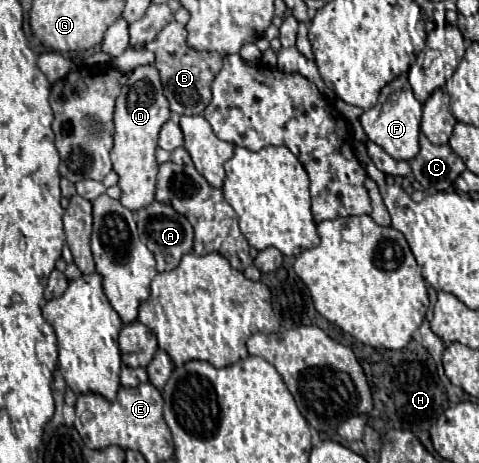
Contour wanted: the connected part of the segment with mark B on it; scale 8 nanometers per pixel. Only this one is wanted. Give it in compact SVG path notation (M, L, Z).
M177 21L163 27L163 31L157 35L153 43L147 45L147 49L155 53L155 65L161 73L165 97L171 103L171 111L179 115L201 115L211 101L211 83L215 75L221 71L223 59L217 57L217 53L211 53L211 55L193 53L193 49L185 45L185 27L179 25Z

